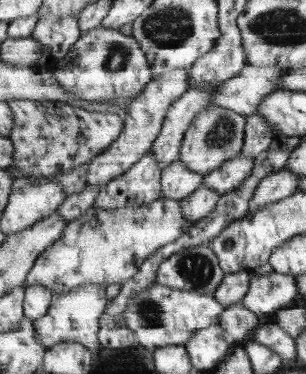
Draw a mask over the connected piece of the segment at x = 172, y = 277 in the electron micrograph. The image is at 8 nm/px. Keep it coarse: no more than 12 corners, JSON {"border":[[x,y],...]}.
{"border":[[208,245],[160,264],[159,283],[215,295],[226,273]]}

